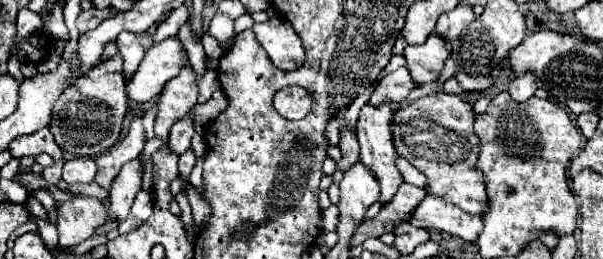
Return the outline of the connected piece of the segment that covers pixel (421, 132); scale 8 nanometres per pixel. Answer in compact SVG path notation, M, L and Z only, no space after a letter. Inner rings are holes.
M434 92L414 100L392 118L396 152L426 176L426 194L444 198L468 214L482 216L488 210L488 194L482 172L478 170L480 142L474 134L474 108L464 96Z

